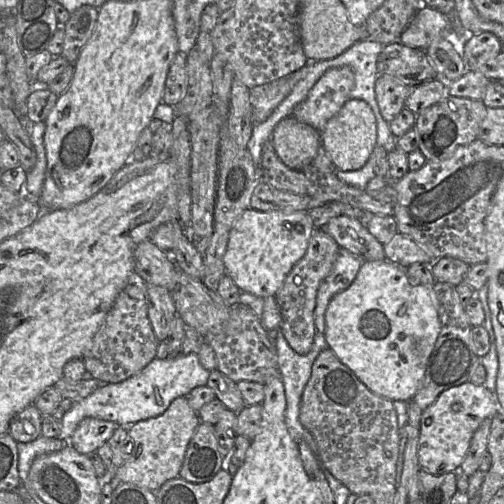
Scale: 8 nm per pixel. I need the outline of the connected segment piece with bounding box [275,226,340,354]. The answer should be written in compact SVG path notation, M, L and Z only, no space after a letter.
M314 226L306 253L293 266L275 295L282 316L280 329L291 348L298 354L307 354L312 348L317 332L314 323L317 291L322 280L331 272L339 251L340 247L335 239L323 229Z

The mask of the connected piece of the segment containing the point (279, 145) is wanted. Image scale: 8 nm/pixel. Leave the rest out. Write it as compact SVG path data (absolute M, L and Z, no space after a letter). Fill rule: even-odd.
M290 115L276 124L271 141L280 160L289 168L299 170L316 157L321 133Z

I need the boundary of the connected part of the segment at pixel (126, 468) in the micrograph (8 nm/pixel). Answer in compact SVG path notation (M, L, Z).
M183 396L174 399L163 414L135 423L128 430L132 453L115 477L151 491L157 491L165 482L179 477L188 444L200 422L199 415Z

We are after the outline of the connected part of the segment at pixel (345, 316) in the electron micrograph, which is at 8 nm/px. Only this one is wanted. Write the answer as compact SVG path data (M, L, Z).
M387 259L363 261L351 285L332 297L325 312L327 346L370 391L390 400L410 401L417 393L439 332L433 285L410 284L399 265Z

